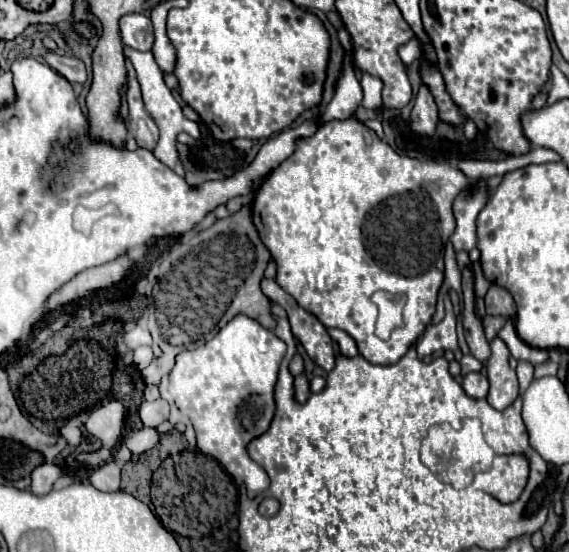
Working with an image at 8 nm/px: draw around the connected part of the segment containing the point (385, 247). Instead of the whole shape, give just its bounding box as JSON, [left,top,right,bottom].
[251,118,467,364]

